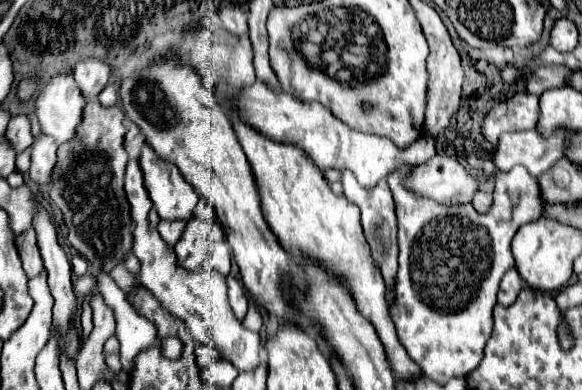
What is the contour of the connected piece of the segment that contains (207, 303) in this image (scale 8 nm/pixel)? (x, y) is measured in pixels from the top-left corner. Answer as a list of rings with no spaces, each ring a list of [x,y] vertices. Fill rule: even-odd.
[[[129,159],[129,163],[127,163],[125,193],[127,193],[127,201],[131,205],[131,217],[135,223],[131,251],[141,261],[141,271],[139,271],[141,283],[161,301],[161,305],[165,309],[169,309],[173,315],[177,315],[179,319],[185,321],[187,331],[191,333],[191,337],[197,343],[215,347],[221,353],[221,357],[231,361],[237,367],[237,371],[241,371],[241,373],[257,369],[259,349],[261,349],[259,333],[245,329],[233,317],[233,311],[229,309],[229,301],[227,301],[225,277],[221,277],[209,265],[209,261],[205,263],[205,267],[201,267],[197,271],[187,271],[187,269],[179,267],[173,247],[161,239],[161,235],[155,227],[151,227],[147,213],[153,207],[153,203],[147,195],[147,189],[143,187],[143,173],[141,173],[137,159]]]

